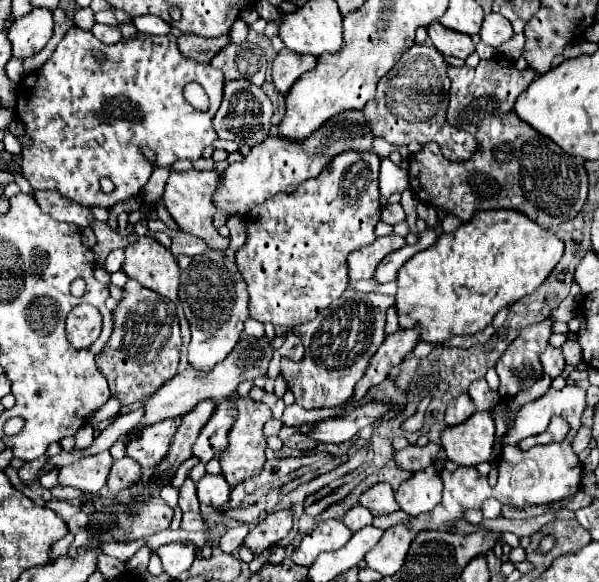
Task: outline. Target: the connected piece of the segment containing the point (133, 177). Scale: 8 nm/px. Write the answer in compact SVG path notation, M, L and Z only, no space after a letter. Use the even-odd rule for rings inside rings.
M74 26L64 34L46 64L38 72L28 74L18 86L16 112L28 138L34 142L34 146L22 146L22 176L34 190L58 190L82 206L92 204L112 208L122 200L138 196L154 168L168 168L176 160L196 162L202 156L202 150L218 140L216 130L212 128L212 116L222 104L222 94L224 74L210 64L200 64L184 56L172 34L152 36L138 32L134 38L122 38L118 44L108 46L96 40L92 32ZM94 50L104 52L106 58L102 64L92 56ZM190 82L198 82L206 90L210 98L210 108L206 112L198 112L190 102L186 102L184 86ZM142 148L150 148L156 154L156 160L150 162L142 154ZM102 176L114 182L114 192L100 192L98 180Z

